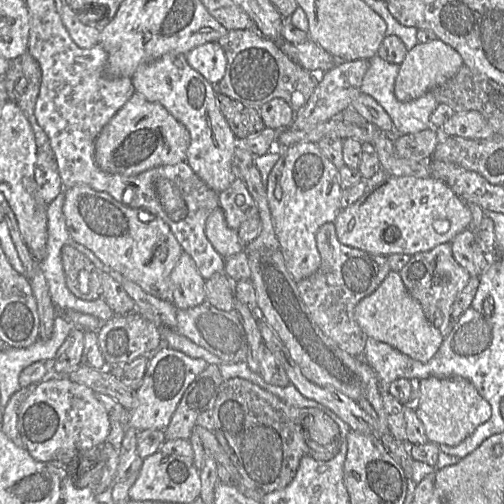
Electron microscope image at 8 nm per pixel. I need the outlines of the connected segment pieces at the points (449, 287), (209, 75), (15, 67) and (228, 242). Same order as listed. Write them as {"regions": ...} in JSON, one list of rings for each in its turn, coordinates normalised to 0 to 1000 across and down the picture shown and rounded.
{"regions":[[[[879,482],[851,498],[817,506],[790,542],[810,581],[833,601],[849,637],[873,655],[879,669],[887,667],[897,605],[935,552],[931,540],[901,514],[895,482]]],[[[413,83],[383,95],[369,107],[369,117],[377,133],[421,167],[435,165],[446,147],[450,117],[431,83]]],[[[52,101],[18,119],[10,149],[16,198],[32,204],[58,240],[65,230],[81,169],[81,135]]],[[[435,409],[415,427],[407,460],[427,496],[446,514],[486,496],[474,476],[472,456],[450,446],[444,419]]]]}

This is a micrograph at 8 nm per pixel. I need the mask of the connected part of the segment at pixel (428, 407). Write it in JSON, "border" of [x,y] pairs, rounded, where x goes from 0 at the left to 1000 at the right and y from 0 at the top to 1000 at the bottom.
{"border":[[[909,746],[851,748],[833,754],[831,762],[833,782],[821,815],[839,839],[851,877],[905,885],[974,827],[972,802],[927,752]]]}

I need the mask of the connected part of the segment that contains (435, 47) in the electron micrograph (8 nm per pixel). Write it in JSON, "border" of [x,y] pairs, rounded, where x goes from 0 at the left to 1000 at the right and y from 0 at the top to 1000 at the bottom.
{"border":[[[871,77],[847,85],[829,85],[804,111],[792,129],[792,143],[782,167],[782,187],[794,202],[823,198],[859,175],[899,153],[919,129],[915,109]]]}

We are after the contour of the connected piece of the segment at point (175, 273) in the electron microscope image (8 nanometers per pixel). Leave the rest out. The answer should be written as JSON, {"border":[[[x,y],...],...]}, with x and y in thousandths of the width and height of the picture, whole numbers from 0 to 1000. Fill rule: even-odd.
{"border":[[[371,502],[359,504],[337,544],[337,597],[351,613],[383,611],[409,595],[407,554],[391,536],[387,518]]]}

